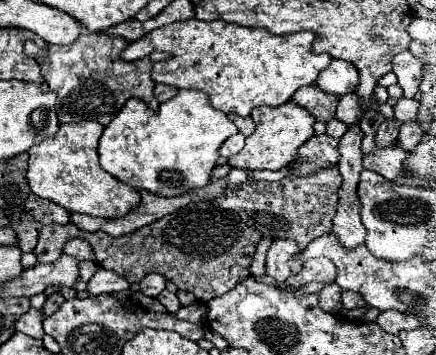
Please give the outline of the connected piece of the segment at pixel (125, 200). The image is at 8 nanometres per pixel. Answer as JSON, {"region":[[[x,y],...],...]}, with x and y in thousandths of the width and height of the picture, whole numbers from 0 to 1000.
{"region":[[[193,338],[179,349],[142,349],[138,366],[110,389],[106,400],[73,411],[64,423],[64,524],[69,535],[92,552],[110,558],[156,597],[183,597],[202,608],[229,614],[280,614],[303,586],[321,575],[317,535],[275,518],[248,485],[239,485],[225,462],[225,394],[239,355],[220,338]]]}

